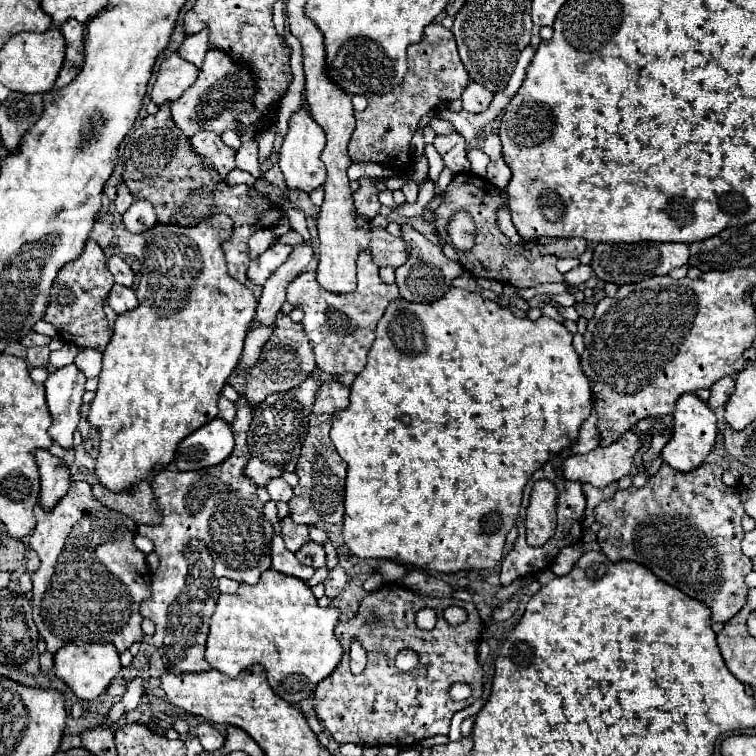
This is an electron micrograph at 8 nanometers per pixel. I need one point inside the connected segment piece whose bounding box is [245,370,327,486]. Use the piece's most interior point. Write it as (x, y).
(279, 424)

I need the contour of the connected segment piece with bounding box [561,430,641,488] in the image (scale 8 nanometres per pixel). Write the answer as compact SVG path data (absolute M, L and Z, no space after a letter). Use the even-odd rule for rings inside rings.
M627 430L619 440L609 446L597 446L587 454L569 456L563 464L563 476L575 482L589 482L597 488L605 488L611 482L629 476L633 456L641 448L641 438Z

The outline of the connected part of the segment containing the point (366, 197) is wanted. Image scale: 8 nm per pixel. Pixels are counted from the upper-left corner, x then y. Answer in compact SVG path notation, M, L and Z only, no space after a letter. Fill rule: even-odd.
M359 178L359 190L353 192L353 200L355 200L355 210L357 214L367 216L369 220L373 220L381 208L379 200L377 200L377 192L379 192L379 184L375 182L375 178Z

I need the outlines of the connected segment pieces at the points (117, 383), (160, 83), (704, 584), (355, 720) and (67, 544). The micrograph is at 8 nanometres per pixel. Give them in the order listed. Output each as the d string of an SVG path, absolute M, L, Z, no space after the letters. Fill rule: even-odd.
M207 220L207 222L199 222L195 226L179 226L179 224L161 224L157 222L155 226L147 228L141 234L133 234L129 230L119 230L117 234L117 246L121 254L133 256L135 260L141 262L141 280L137 286L137 298L139 298L139 306L131 312L123 312L121 316L117 316L115 326L113 326L113 338L107 344L105 352L103 352L103 368L99 374L99 386L95 390L95 398L91 402L91 410L87 414L91 426L99 428L99 436L101 436L101 446L99 446L99 456L97 456L97 464L95 464L95 474L99 478L99 482L103 486L107 486L113 492L121 492L127 488L133 488L135 482L147 480L149 472L159 466L159 464L169 464L173 462L173 454L175 454L175 446L177 442L181 442L187 434L191 434L193 430L197 430L199 426L203 426L205 422L213 420L219 410L217 410L217 396L221 394L221 388L225 386L229 374L235 370L237 362L239 362L239 354L243 350L243 340L247 336L247 328L255 316L255 306L257 300L253 296L253 292L237 282L235 278L231 278L227 274L227 266L225 266L225 256L221 250L221 242L225 240L225 234L229 232L231 224L229 220L223 224L219 220Z
M177 52L167 56L157 74L157 82L151 88L151 100L155 104L177 100L195 80L199 68L191 62L185 62Z
M705 462L691 472L679 472L673 470L669 464L663 464L661 470L651 476L643 488L631 486L627 490L617 490L611 500L605 500L595 508L595 522L601 524L601 530L597 532L597 542L601 546L601 552L611 562L633 560L647 566L667 584L707 604L715 622L731 620L747 604L749 588L745 586L743 578L753 568L751 558L747 558L741 550L741 518L745 510L739 492L731 486L725 486L721 474L723 468L719 464Z
M387 582L361 600L357 614L351 620L341 620L337 624L335 636L345 650L343 662L339 662L331 676L317 684L315 712L339 744L353 742L361 746L405 748L405 744L413 746L425 738L449 734L453 714L465 706L471 706L483 694L483 670L477 662L481 618L473 602L421 596L401 584ZM449 606L463 606L469 614L469 620L459 626L449 626L443 618L443 610ZM421 608L433 608L437 612L437 626L429 632L415 626L415 614ZM371 614L377 614L383 624L377 628L365 626L365 618ZM349 638L361 640L363 648L367 650L367 666L361 674L351 674L349 670ZM403 648L415 650L421 658L419 666L411 672L401 672L395 666L395 656ZM455 682L467 682L473 688L471 698L453 702L447 692Z
M79 480L71 482L69 492L59 500L59 504L57 504L55 508L43 510L41 504L37 502L37 506L35 506L35 518L37 518L37 526L33 528L29 546L31 546L31 550L37 552L37 556L39 556L39 560L41 560L41 566L39 566L39 570L33 574L33 620L35 620L35 624L37 624L39 634L41 634L41 636L45 638L45 642L47 642L47 650L49 650L51 654L55 654L65 642L75 642L75 644L111 642L111 644L115 644L115 648L117 648L119 652L123 652L123 650L129 648L133 642L141 640L141 638L143 638L143 632L141 632L141 620L143 620L143 618L141 618L141 614L139 614L139 602L141 602L143 598L149 598L149 596L151 596L151 572L149 572L149 566L147 566L147 562L145 562L145 554L143 554L141 550L137 550L135 544L133 544L133 536L135 536L135 528L137 528L135 522L133 522L129 516L121 514L121 512L115 512L115 510L105 508L99 500L93 498L91 486L89 486L87 482L79 482Z

